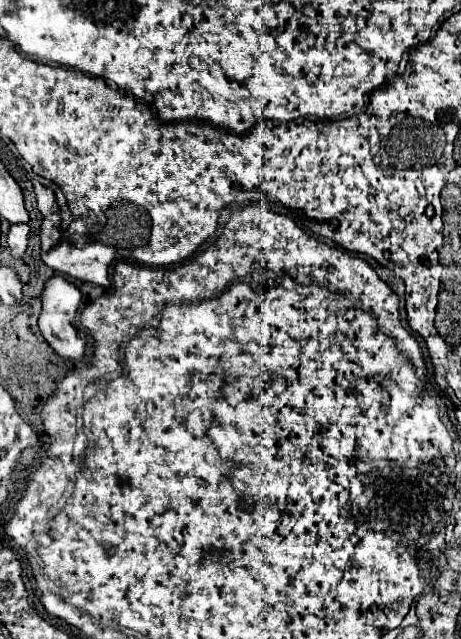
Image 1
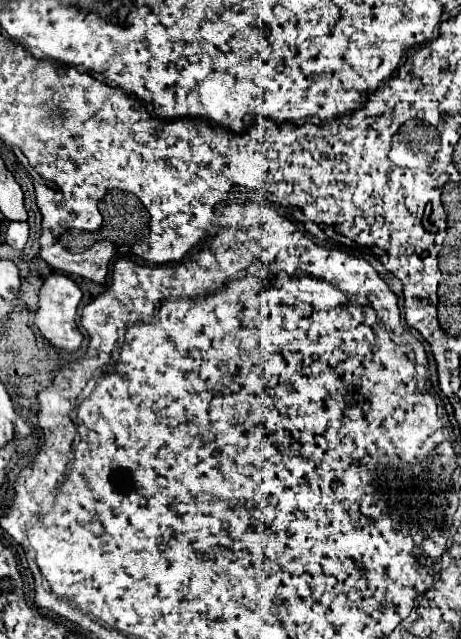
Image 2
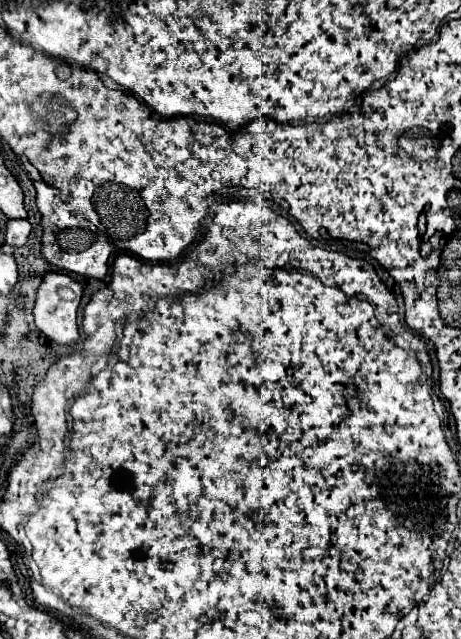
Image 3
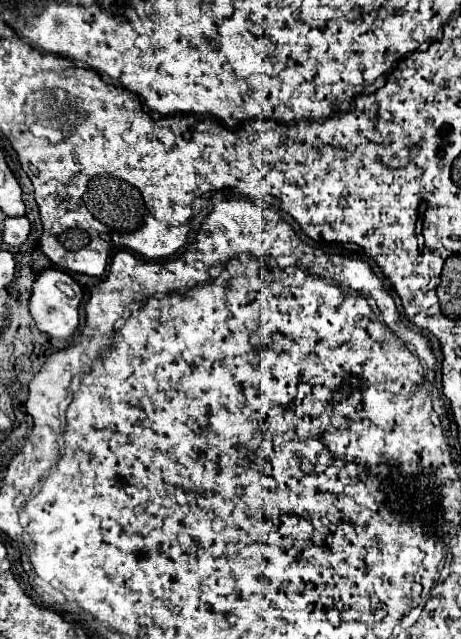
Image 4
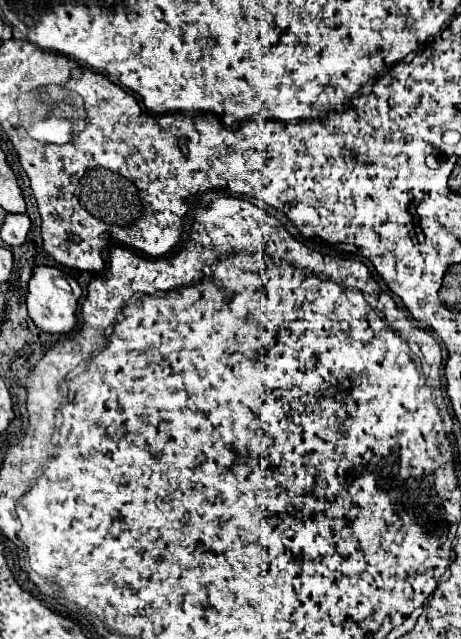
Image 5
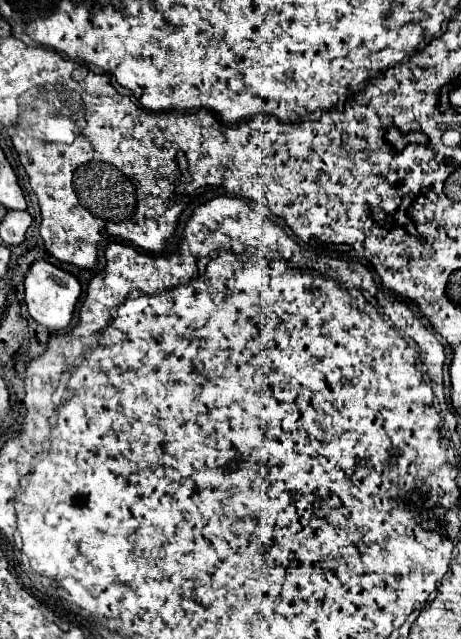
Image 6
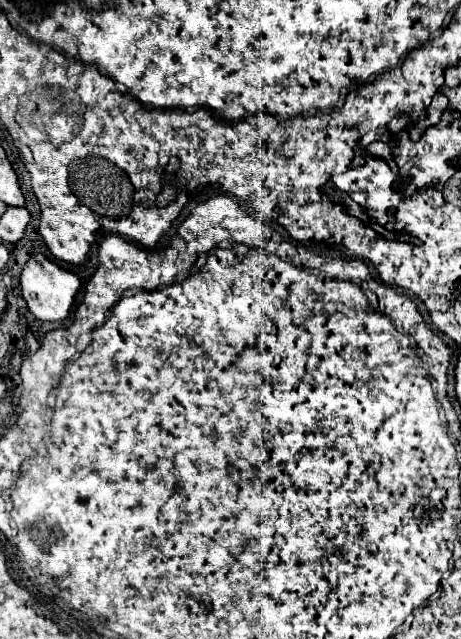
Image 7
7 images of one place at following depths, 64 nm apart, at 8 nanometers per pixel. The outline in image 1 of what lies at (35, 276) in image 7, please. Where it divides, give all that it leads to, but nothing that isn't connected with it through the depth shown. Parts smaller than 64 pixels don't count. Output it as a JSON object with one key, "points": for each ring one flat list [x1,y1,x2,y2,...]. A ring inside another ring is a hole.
{"points":[[60,276,50,278,42,292,42,314,38,318,38,328,40,328,42,336,46,338,46,342,54,348,54,352,68,360,82,360,84,348,86,348,86,338,82,336,78,322,76,322,76,312,78,312,80,300,82,300,80,290,72,282,64,280]]}

